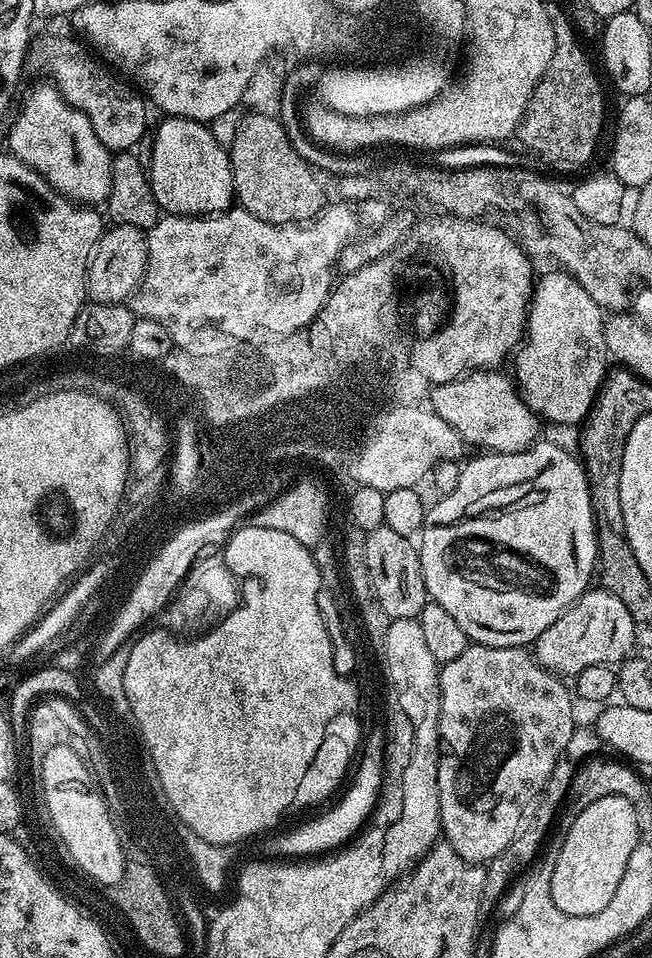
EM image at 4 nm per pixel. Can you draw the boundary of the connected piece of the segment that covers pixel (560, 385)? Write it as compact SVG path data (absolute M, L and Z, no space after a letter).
M563 270L555 271L548 272L541 280L539 277L535 281L526 321L526 335L514 353L514 380L526 406L536 413L541 421L579 425L596 403L596 393L600 391L600 385L603 384L610 368L610 357L604 337L606 316L594 302L594 298L590 298L590 294L582 290L582 286L571 274Z

